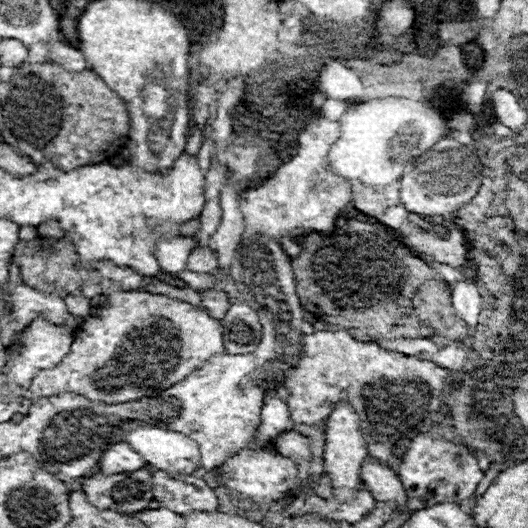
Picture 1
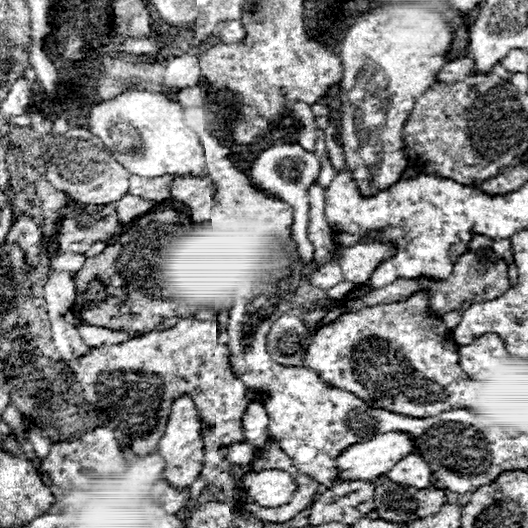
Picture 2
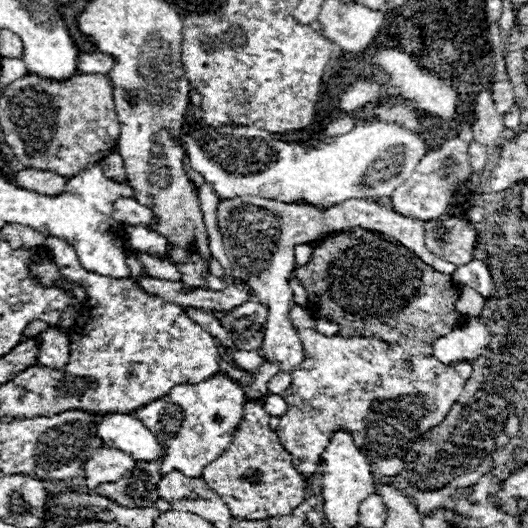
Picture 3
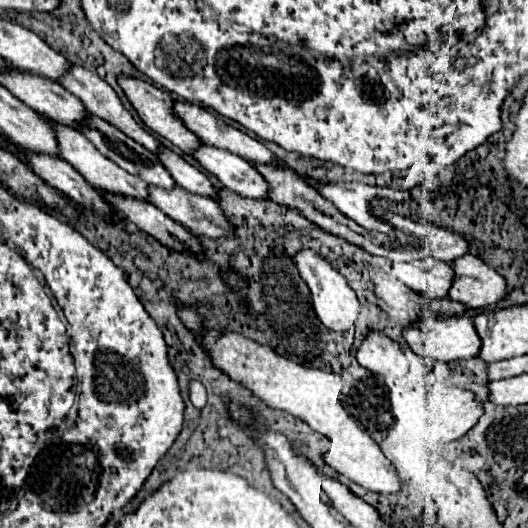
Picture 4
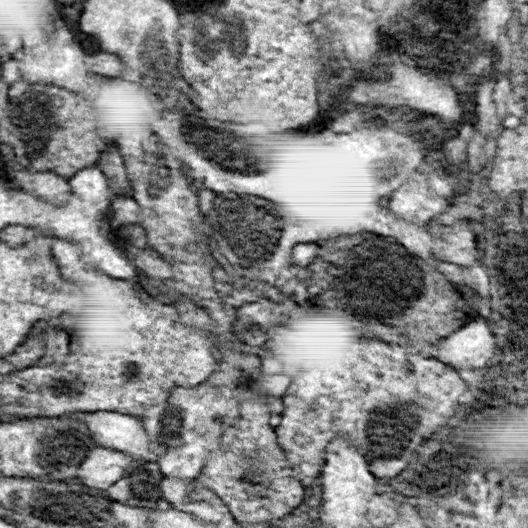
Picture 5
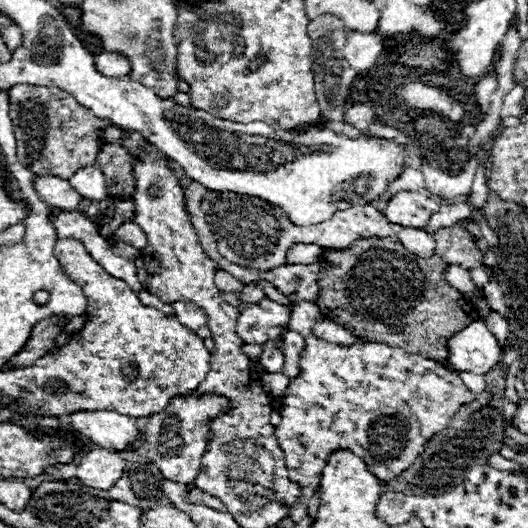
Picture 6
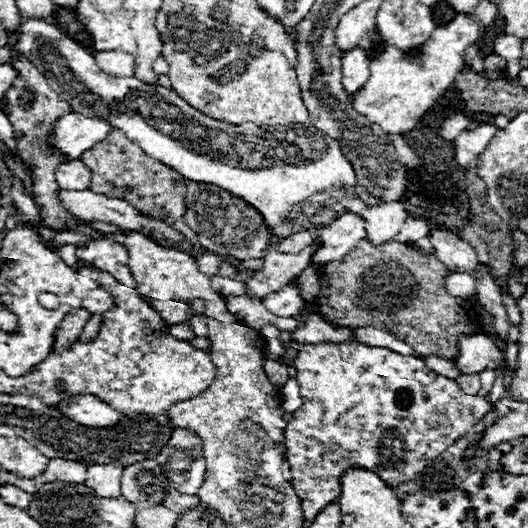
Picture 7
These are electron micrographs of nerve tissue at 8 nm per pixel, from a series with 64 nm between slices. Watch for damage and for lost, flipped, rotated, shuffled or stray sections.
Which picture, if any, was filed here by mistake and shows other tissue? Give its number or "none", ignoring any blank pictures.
4

